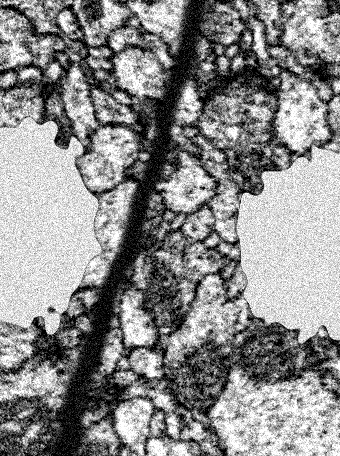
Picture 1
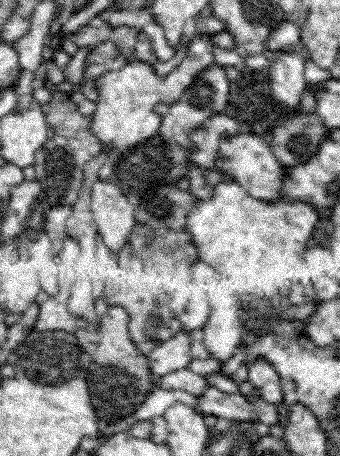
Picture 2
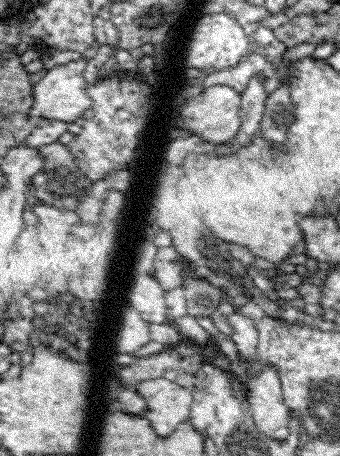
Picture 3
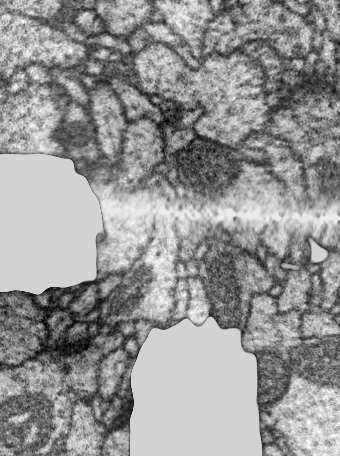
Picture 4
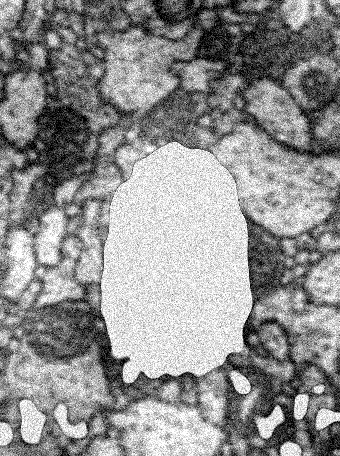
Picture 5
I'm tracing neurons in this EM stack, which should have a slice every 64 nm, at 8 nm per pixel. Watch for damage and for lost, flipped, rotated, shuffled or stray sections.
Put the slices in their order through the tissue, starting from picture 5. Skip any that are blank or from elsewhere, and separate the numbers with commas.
5, 2, 1, 4, 3

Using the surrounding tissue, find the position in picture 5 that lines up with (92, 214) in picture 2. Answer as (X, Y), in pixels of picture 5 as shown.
(118, 167)

